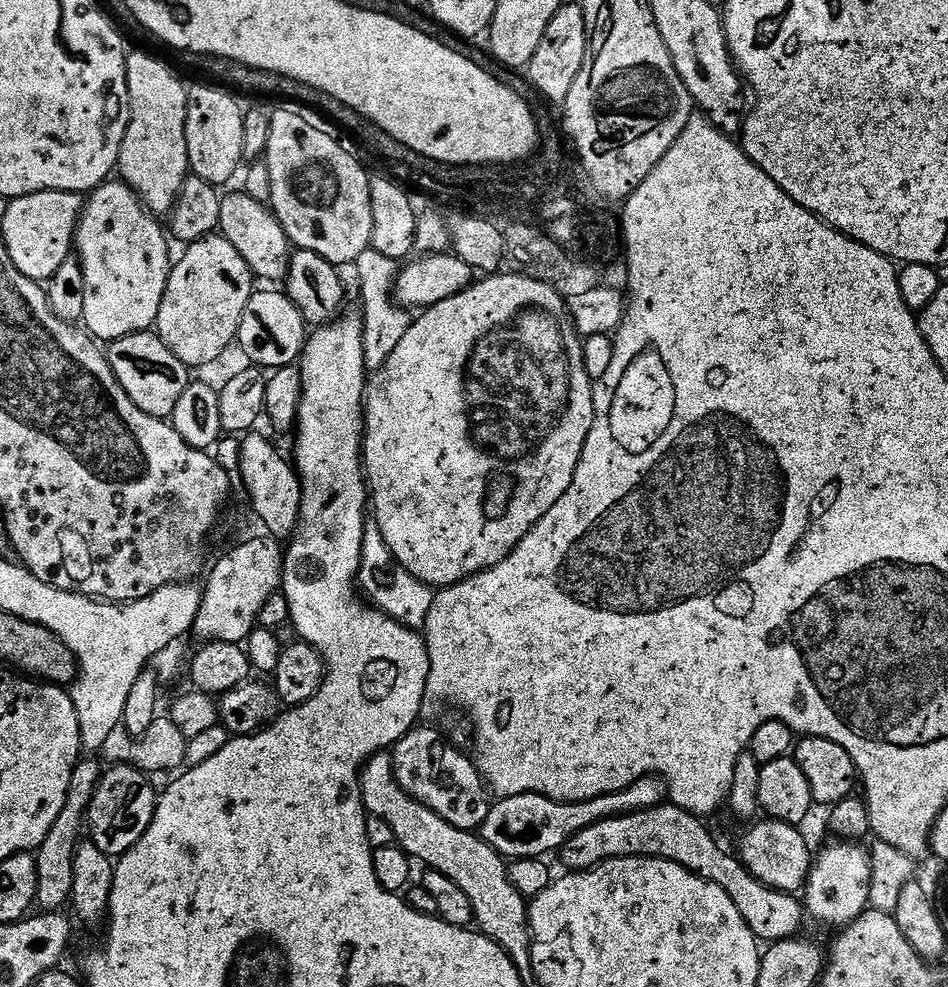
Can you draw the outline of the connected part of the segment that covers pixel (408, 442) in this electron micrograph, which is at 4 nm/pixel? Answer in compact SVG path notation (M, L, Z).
M523 274L504 275L485 275L462 290L462 294L454 294L454 298L446 298L446 302L423 309L413 319L402 342L394 346L394 354L371 373L364 397L364 471L374 508L376 504L374 520L397 563L433 590L449 588L460 580L493 568L518 547L528 531L548 513L550 506L570 490L574 470L594 426L594 381L586 374L584 340L576 331L569 305L551 284Z

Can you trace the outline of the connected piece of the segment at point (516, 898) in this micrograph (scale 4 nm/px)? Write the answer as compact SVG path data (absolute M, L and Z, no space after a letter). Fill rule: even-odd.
M387 751L368 759L360 773L360 790L365 813L387 822L390 830L394 830L396 844L413 861L420 863L421 860L431 871L446 874L454 886L459 886L466 893L466 898L470 898L475 927L502 946L516 968L527 969L532 955L532 938L528 931L529 901L514 890L505 857L499 856L476 832L463 832L450 826L450 822L438 818L434 810L422 806L422 802L403 792L396 781L392 757Z

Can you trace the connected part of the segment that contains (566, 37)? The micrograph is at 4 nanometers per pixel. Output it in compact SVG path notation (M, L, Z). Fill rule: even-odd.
M566 2L550 18L550 26L546 26L546 34L542 34L542 42L529 62L526 69L527 79L533 89L537 88L548 100L553 100L556 106L563 105L564 99L570 94L570 86L574 86L574 78L584 65L588 49L588 31L583 7L579 3Z

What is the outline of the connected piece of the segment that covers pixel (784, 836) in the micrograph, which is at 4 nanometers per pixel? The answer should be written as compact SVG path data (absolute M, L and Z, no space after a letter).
M767 818L745 828L748 829L741 834L738 849L741 864L767 888L779 892L799 893L808 883L808 874L814 863L814 852L808 849L808 840L800 833L801 829L795 824L783 824Z

